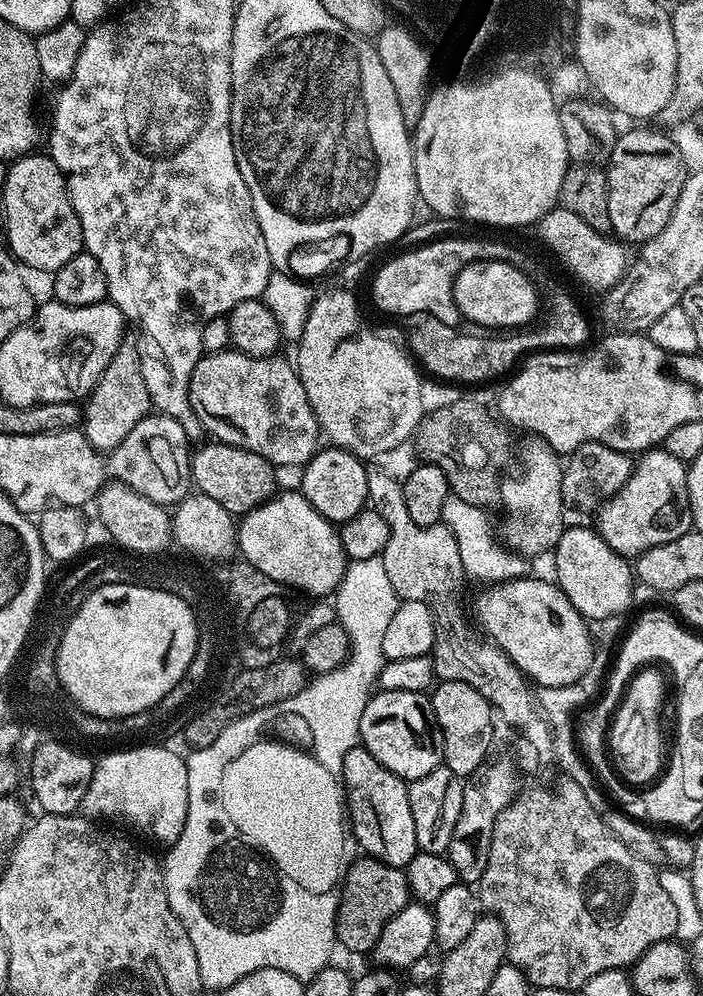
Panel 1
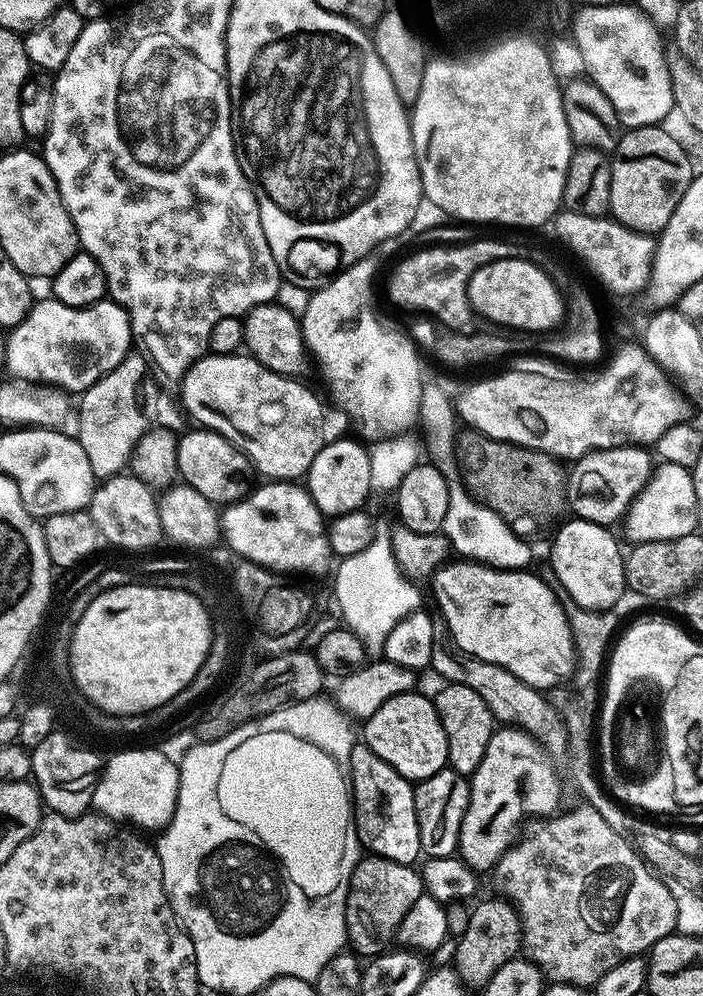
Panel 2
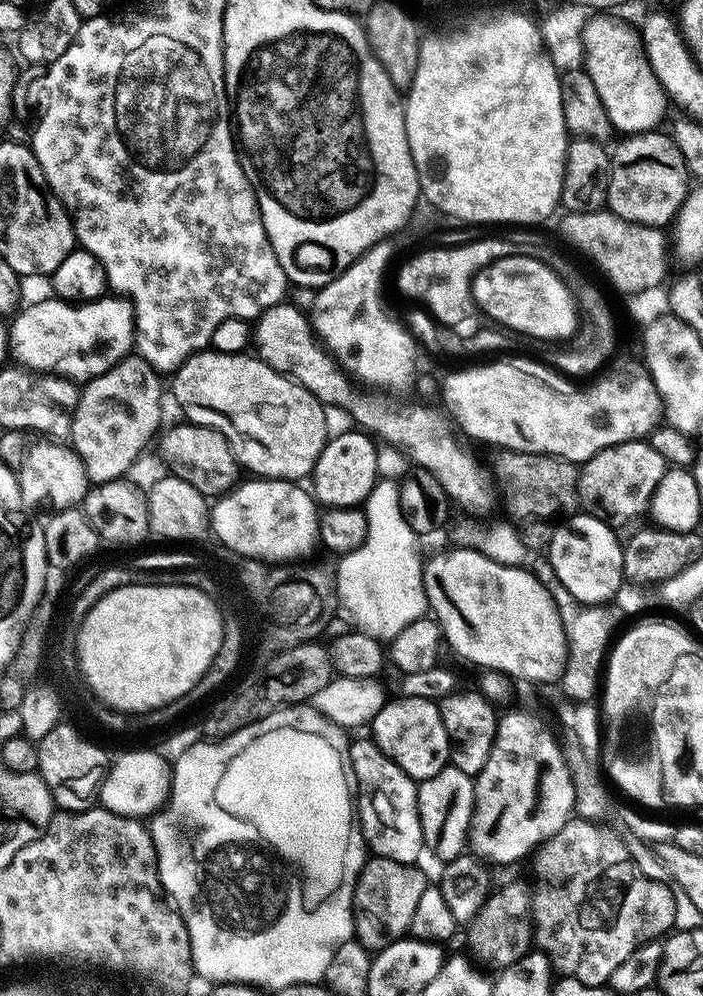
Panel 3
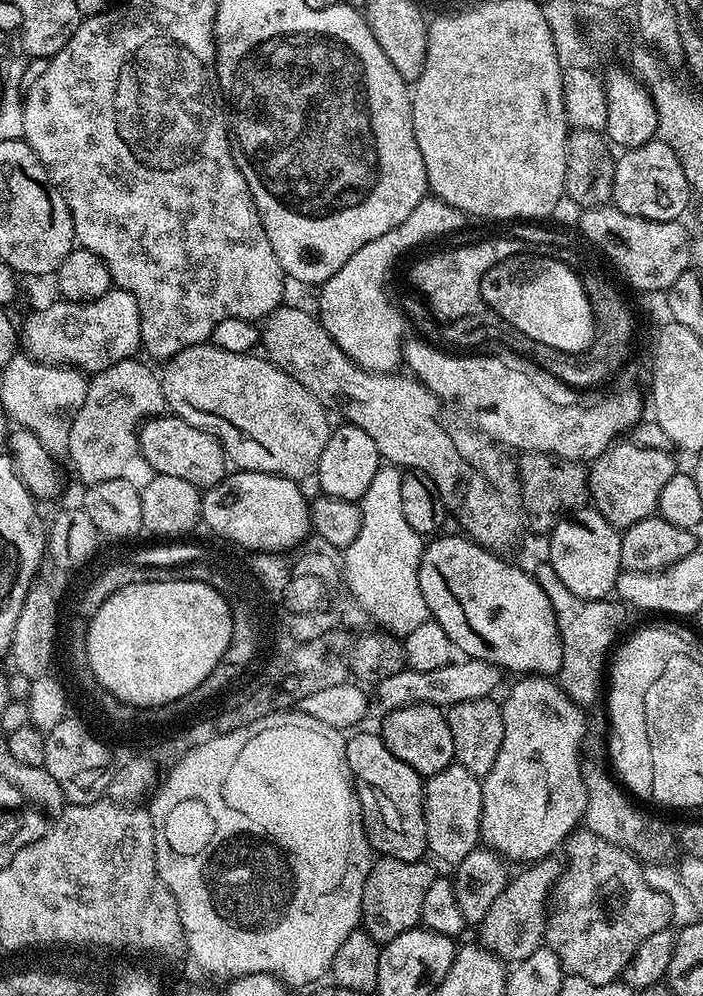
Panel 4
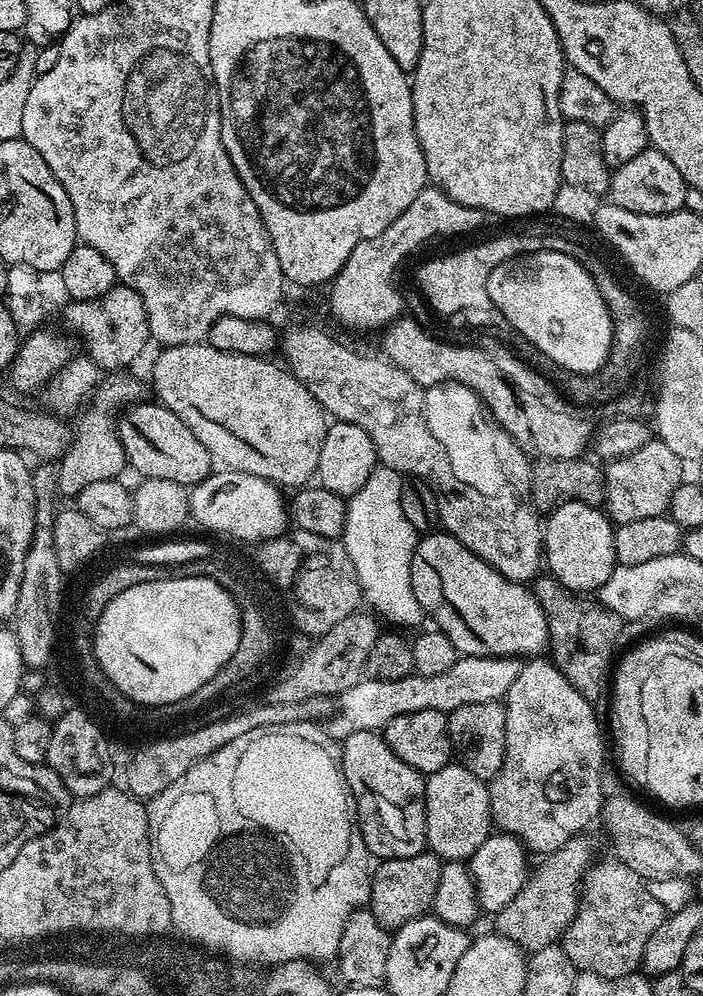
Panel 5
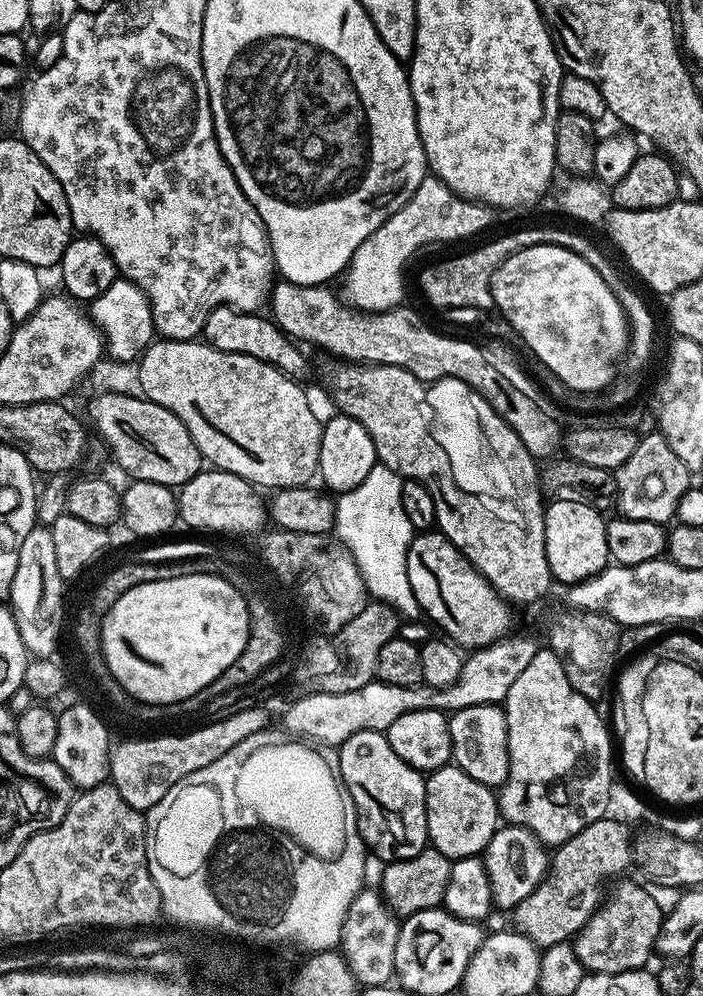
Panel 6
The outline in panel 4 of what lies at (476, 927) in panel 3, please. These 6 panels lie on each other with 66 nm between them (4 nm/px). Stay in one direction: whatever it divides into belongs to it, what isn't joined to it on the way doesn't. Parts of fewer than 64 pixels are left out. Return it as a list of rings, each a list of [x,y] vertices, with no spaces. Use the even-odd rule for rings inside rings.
[[[545,858],[529,863],[525,872],[520,872],[517,876],[515,873],[502,890],[502,894],[494,898],[494,906],[490,906],[490,910],[486,910],[486,914],[478,922],[479,943],[505,962],[530,958],[530,954],[534,954],[534,950],[538,950],[544,944],[546,905],[553,895],[562,871],[561,865],[556,865],[553,860]]]

